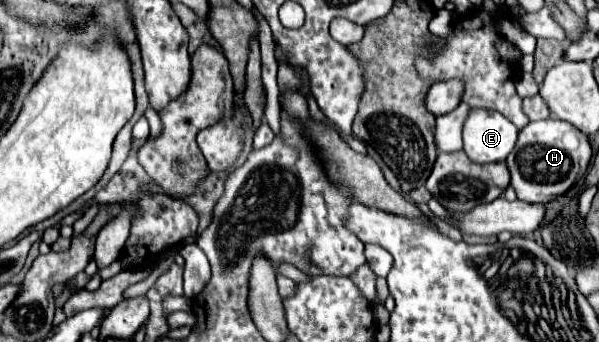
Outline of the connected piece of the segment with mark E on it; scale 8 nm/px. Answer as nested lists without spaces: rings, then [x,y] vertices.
[[[473,109],[463,125],[463,151],[475,163],[505,161],[513,151],[519,129],[497,111]]]

